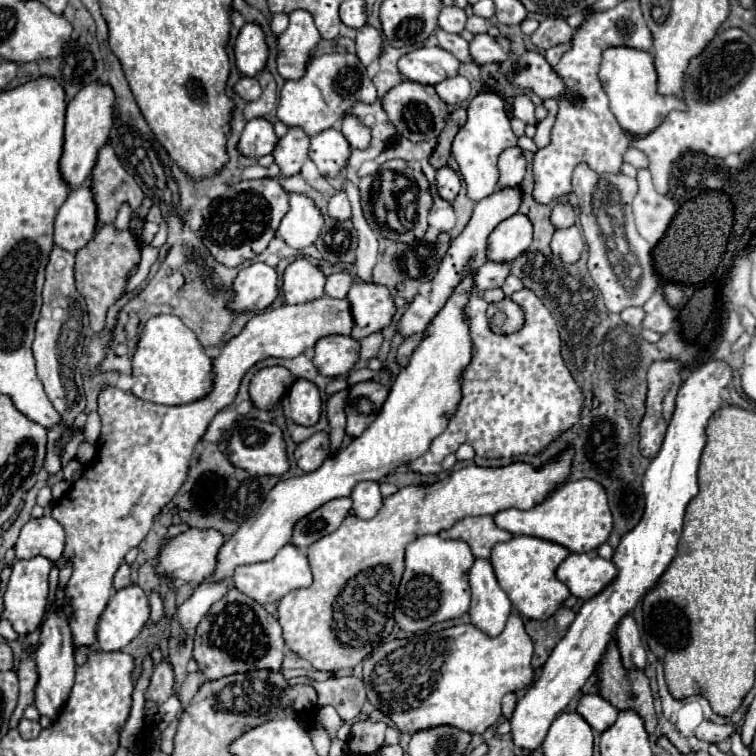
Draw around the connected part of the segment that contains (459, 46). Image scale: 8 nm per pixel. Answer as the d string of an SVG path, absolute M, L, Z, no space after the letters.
M436 29L436 37L438 37L438 45L446 51L450 51L458 61L462 63L470 63L470 51L468 51L468 41L464 41L460 35L452 35L446 33L442 29Z

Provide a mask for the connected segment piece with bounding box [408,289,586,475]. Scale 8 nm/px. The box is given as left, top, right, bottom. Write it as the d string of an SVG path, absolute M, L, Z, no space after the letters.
M520 289L512 299L522 307L526 323L512 335L498 335L490 329L486 316L488 303L483 296L468 295L464 319L470 325L472 359L460 375L462 399L430 449L408 463L414 473L438 475L442 459L448 453L456 453L462 443L472 445L482 459L538 455L580 419L586 397L560 355L562 345L556 321L532 291Z

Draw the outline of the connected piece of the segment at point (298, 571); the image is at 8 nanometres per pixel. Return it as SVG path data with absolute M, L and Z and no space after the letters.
M288 543L270 561L236 567L234 585L236 585L236 589L240 589L244 595L252 597L260 605L268 605L268 603L280 601L286 593L290 593L294 589L310 587L312 585L312 573L310 573L310 567L308 567L306 551L298 549L298 547L292 547L292 543Z

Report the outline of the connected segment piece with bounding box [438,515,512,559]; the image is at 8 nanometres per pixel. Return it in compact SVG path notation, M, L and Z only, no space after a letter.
M466 517L454 523L450 529L444 529L438 533L442 539L460 539L468 543L470 551L478 559L488 559L490 549L500 543L508 541L512 535L504 529L498 529L492 523L492 517Z

